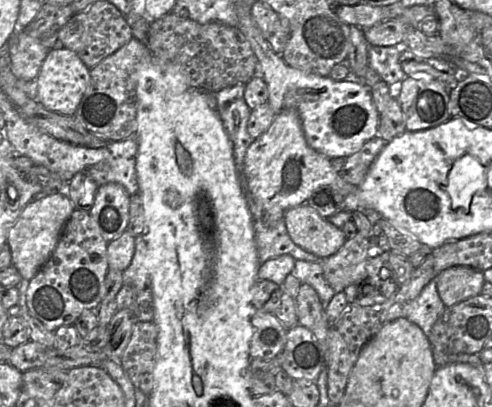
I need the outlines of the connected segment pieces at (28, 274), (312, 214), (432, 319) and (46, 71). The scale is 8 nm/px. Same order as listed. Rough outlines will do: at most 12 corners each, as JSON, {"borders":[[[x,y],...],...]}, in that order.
{"borders":[[[62,194],[32,199],[6,241],[30,281],[74,209]],[[306,203],[287,210],[291,240],[320,258],[347,239]],[[434,278],[407,306],[427,336],[446,306]],[[52,48],[35,79],[48,110],[74,115],[90,69],[67,48]]]}

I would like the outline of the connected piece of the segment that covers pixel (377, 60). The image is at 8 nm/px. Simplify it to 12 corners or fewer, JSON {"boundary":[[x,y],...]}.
{"boundary":[[369,46],[369,66],[389,85],[408,77],[401,47]]}

